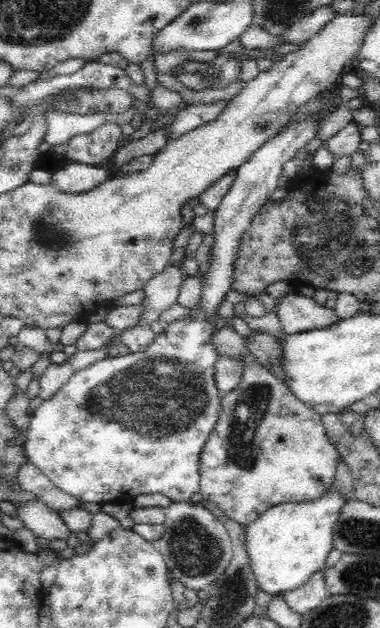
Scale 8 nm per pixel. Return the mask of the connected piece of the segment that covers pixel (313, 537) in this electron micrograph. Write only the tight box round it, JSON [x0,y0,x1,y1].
[244,486,345,596]

